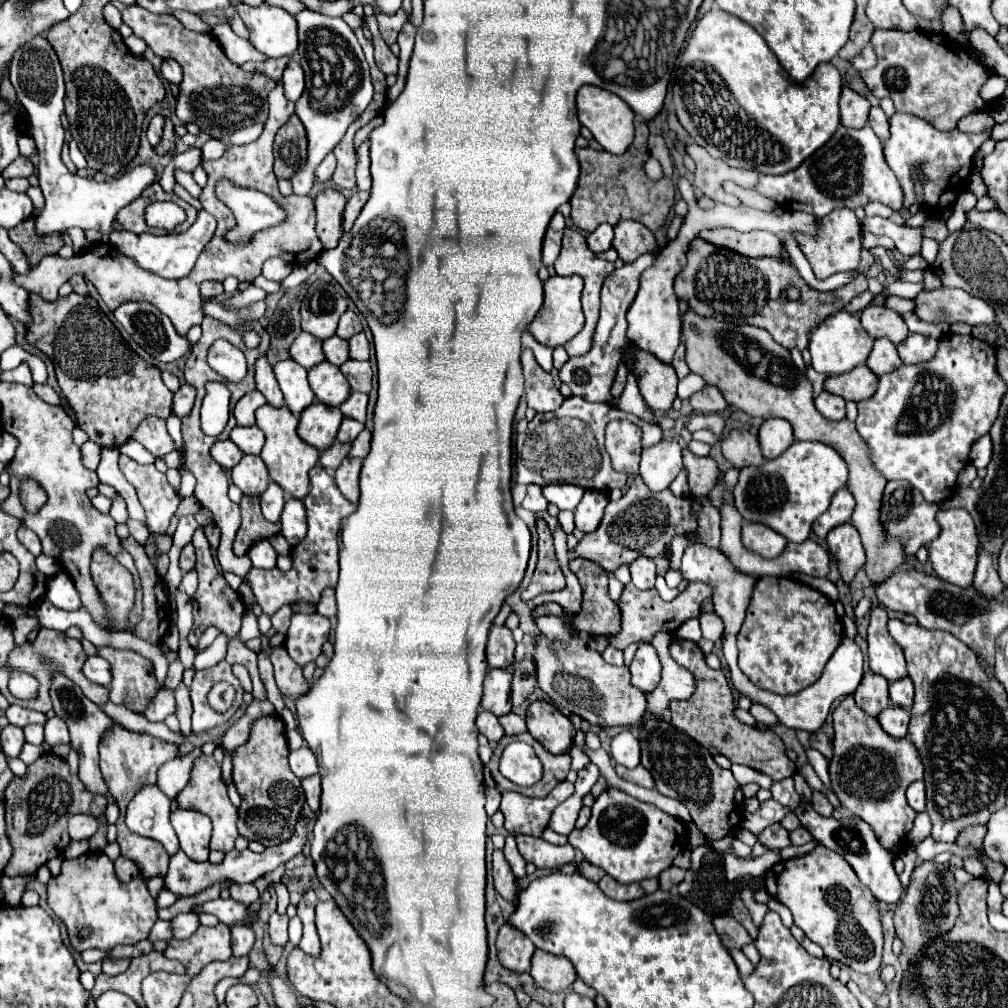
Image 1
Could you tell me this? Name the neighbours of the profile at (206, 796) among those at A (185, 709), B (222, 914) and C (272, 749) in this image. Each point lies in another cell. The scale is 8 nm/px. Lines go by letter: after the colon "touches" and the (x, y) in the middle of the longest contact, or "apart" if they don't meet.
A: apart
B: apart
C: touches (236, 821)

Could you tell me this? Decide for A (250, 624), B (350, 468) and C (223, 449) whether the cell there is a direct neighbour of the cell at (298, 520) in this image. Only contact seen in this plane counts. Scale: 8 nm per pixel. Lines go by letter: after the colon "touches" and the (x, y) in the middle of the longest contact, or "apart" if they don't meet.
A: apart
B: apart
C: apart

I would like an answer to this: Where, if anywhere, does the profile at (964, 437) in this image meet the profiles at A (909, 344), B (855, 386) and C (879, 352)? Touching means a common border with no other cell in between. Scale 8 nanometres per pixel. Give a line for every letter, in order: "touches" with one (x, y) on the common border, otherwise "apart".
A: touches (924, 361)
B: touches (873, 394)
C: touches (891, 371)

